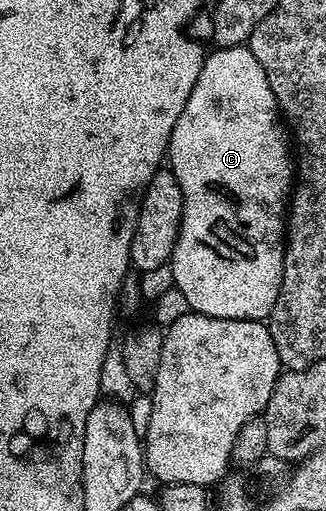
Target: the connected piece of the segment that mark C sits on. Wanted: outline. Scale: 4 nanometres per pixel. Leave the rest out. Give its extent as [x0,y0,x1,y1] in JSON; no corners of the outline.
[166,45,294,321]

